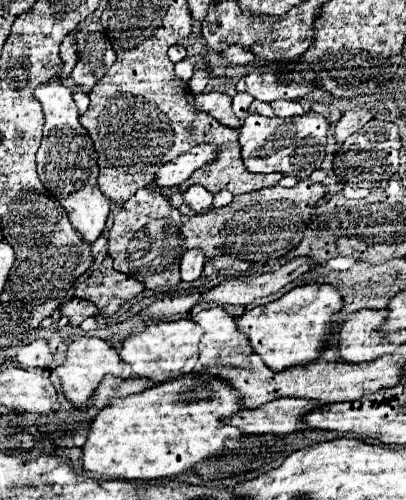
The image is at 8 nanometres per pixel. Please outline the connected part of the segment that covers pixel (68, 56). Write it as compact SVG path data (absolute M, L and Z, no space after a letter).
M76 31L68 33L68 35L64 37L62 45L60 45L60 57L62 57L62 61L64 61L62 79L66 79L66 77L72 73L72 69L74 69L74 65L76 65L76 61L78 61L78 49L74 49L74 35L76 35Z

